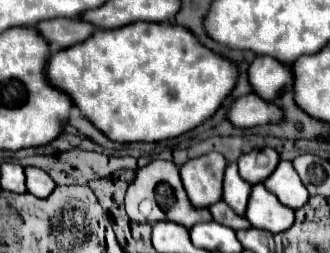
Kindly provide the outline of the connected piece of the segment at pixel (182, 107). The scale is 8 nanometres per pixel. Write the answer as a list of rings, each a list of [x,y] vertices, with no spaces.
[[[138,21],[138,23],[132,23],[132,25],[126,25],[126,27],[120,27],[120,29],[96,29],[86,41],[82,41],[80,45],[74,45],[72,49],[62,49],[62,51],[56,51],[48,57],[48,63],[46,63],[46,73],[48,73],[48,83],[54,85],[58,91],[64,91],[74,107],[80,109],[82,117],[88,119],[100,133],[104,133],[108,139],[112,141],[118,141],[118,143],[136,143],[136,141],[144,141],[144,143],[156,143],[156,141],[164,141],[164,139],[172,139],[172,137],[178,137],[190,129],[194,129],[196,125],[200,125],[202,121],[206,121],[208,117],[212,117],[216,113],[216,109],[220,107],[220,103],[226,99],[226,95],[230,95],[230,91],[234,89],[236,85],[236,67],[234,63],[230,63],[228,59],[222,59],[220,55],[212,53],[210,49],[202,47],[194,35],[184,29],[184,27],[178,27],[178,25],[172,25],[172,23],[146,23],[146,21]]]

